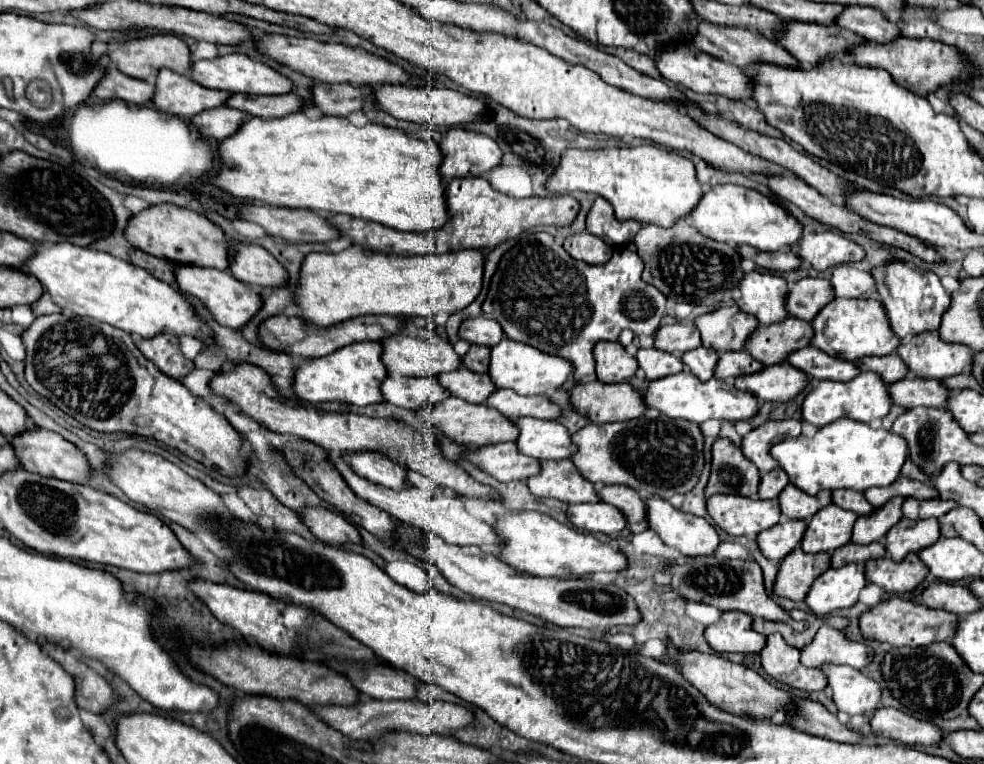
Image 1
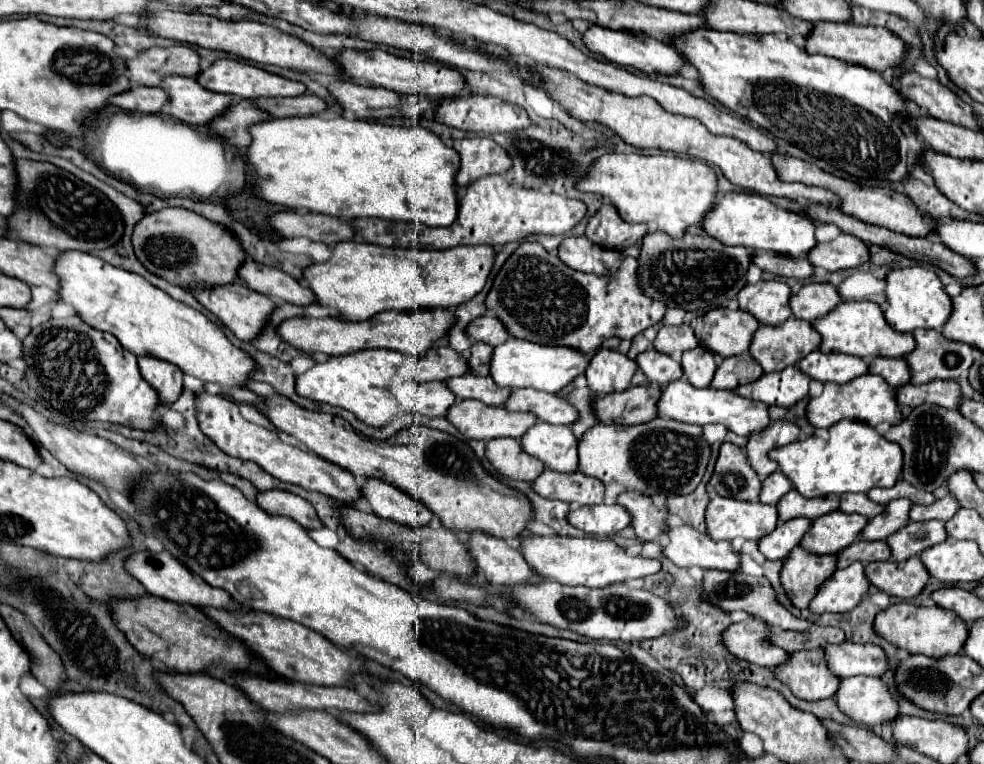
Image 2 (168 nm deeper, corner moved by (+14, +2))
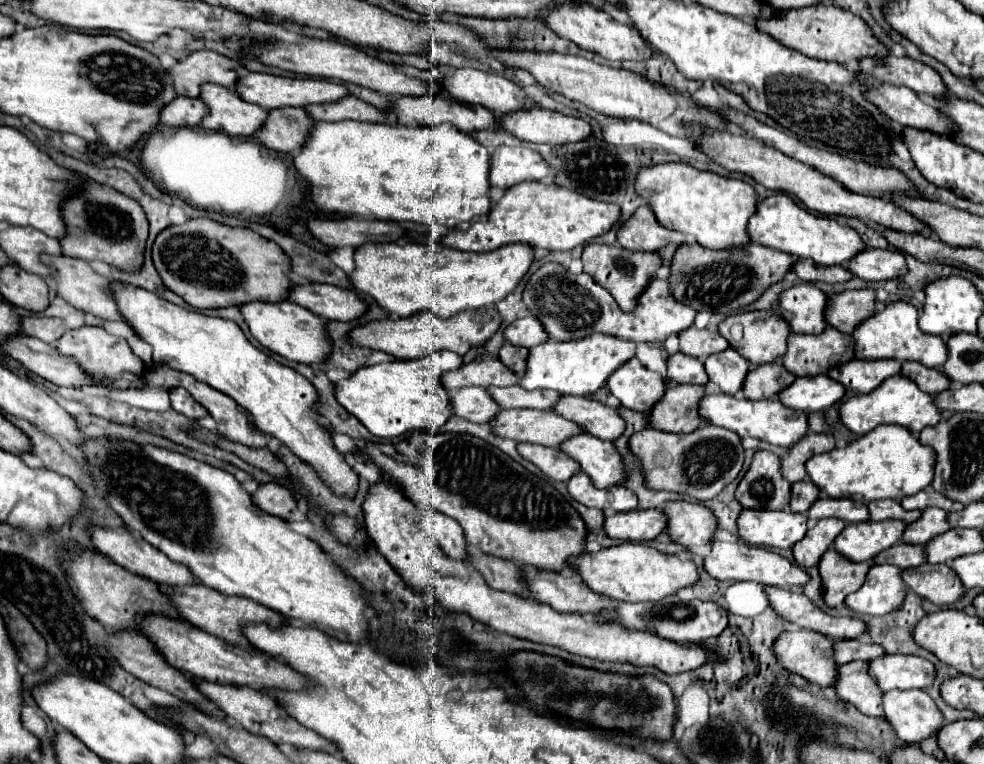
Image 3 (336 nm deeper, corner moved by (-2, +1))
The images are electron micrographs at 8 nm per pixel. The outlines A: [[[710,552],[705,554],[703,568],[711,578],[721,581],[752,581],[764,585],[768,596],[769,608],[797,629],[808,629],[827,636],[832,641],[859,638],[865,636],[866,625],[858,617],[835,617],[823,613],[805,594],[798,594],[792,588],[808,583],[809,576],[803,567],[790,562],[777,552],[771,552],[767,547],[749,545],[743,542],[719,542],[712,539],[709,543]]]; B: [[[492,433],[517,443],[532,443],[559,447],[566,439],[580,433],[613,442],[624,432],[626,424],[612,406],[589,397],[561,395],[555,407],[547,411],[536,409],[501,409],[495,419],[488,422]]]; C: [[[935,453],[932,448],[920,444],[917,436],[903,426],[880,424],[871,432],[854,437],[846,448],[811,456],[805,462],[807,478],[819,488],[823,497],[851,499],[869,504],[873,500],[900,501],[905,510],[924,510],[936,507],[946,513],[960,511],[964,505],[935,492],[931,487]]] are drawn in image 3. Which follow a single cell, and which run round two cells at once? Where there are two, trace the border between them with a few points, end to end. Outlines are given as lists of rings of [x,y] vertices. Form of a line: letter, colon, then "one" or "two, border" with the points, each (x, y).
A: two, border (764, 585), (788, 587), (791, 589)
B: two, border (550, 409), (576, 423), (582, 432)
C: two, border (930, 487), (927, 486), (914, 494), (906, 495), (900, 501)

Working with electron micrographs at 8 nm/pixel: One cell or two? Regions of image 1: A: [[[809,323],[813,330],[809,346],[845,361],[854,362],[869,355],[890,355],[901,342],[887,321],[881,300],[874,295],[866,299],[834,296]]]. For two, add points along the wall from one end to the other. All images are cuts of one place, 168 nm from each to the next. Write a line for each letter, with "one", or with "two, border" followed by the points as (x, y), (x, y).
A: one

